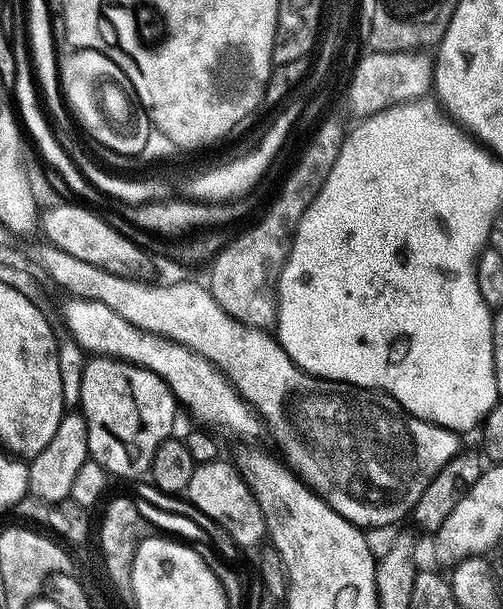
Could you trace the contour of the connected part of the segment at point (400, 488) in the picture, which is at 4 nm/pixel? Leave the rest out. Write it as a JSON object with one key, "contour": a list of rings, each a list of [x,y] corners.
{"contour":[[[39,242],[32,248],[32,260],[53,280],[56,284],[61,284],[72,298],[82,300],[97,300],[106,306],[110,306],[110,310],[114,310],[114,314],[122,314],[122,318],[126,318],[126,322],[134,322],[134,326],[138,326],[147,332],[153,332],[159,336],[166,337],[167,340],[178,342],[182,346],[186,346],[190,350],[194,350],[198,354],[202,354],[202,358],[206,358],[224,373],[224,377],[232,383],[236,393],[248,403],[248,407],[256,413],[257,417],[272,431],[272,436],[276,439],[276,444],[280,447],[279,455],[286,461],[288,468],[296,473],[317,496],[321,496],[329,506],[338,514],[342,514],[342,518],[346,518],[355,528],[361,530],[369,530],[368,528],[388,528],[391,524],[399,522],[403,516],[407,517],[412,511],[412,507],[418,502],[418,498],[422,498],[422,490],[426,490],[430,486],[432,479],[438,474],[438,470],[442,470],[442,466],[446,466],[446,462],[450,462],[450,458],[454,458],[456,453],[461,451],[461,437],[455,432],[451,432],[448,428],[443,428],[437,424],[431,424],[425,420],[419,420],[417,416],[408,415],[407,410],[400,405],[393,396],[377,395],[375,391],[367,388],[355,388],[353,384],[344,384],[340,380],[324,380],[321,376],[311,376],[309,372],[303,372],[295,362],[293,362],[286,354],[286,350],[281,346],[279,339],[271,331],[265,330],[263,327],[243,324],[242,321],[235,320],[226,312],[212,297],[212,293],[202,283],[195,284],[192,280],[180,280],[177,284],[144,284],[143,279],[129,278],[119,276],[118,274],[110,274],[106,270],[102,270],[98,266],[90,266],[90,262],[82,262],[82,258],[74,258],[74,254],[66,254],[66,250],[62,250],[58,246],[47,242]]]}

